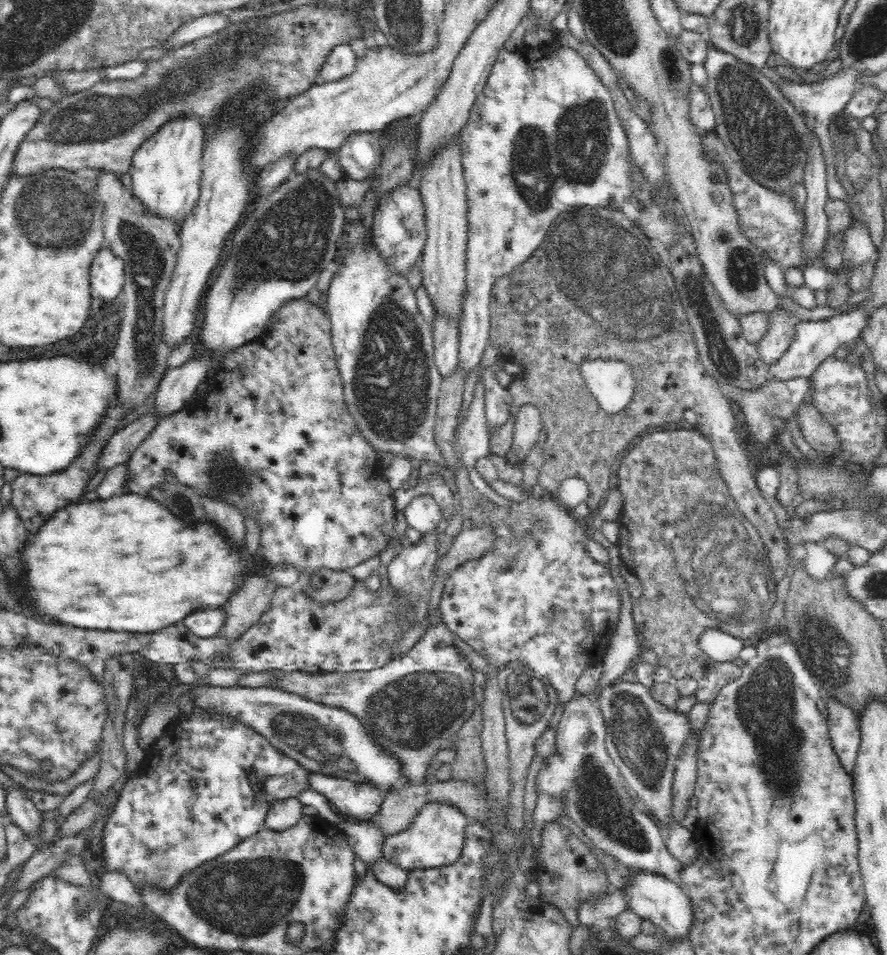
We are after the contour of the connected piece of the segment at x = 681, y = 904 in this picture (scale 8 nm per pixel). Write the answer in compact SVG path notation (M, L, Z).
M644 871L633 877L627 887L620 888L620 891L624 891L628 908L643 919L654 923L668 939L687 939L691 934L692 926L695 924L692 899L679 883L657 873Z

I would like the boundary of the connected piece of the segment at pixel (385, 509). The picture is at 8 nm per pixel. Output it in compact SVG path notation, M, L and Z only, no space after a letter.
M302 298L284 304L284 307L276 312L276 316L272 318L264 336L260 339L228 352L223 364L218 366L214 376L210 377L207 391L197 400L187 404L182 410L162 418L154 426L154 430L151 430L150 434L142 440L142 444L137 446L126 464L129 469L129 475L126 478L127 492L148 495L150 491L158 488L165 481L166 474L172 474L176 482L198 490L198 494L218 497L230 505L236 505L240 512L242 509L248 509L250 515L254 515L256 523L260 525L260 546L262 553L264 553L264 559L268 560L268 564L272 567L282 563L291 564L296 568L298 574L303 573L310 576L324 567L346 571L361 562L370 560L373 556L379 556L380 552L390 543L395 544L396 550L411 544L404 533L395 531L397 510L394 508L394 495L392 495L394 490L388 484L385 470L382 469L374 445L370 444L370 441L364 437L364 433L360 431L350 409L348 409L343 377L340 375L335 348L331 340L329 316L319 303L312 304Z

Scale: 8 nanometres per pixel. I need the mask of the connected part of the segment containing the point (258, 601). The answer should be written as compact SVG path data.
M267 572L252 576L252 580L248 580L248 588L244 588L244 592L240 592L232 604L224 604L227 620L216 635L224 635L230 640L239 639L243 632L269 610L276 590L278 584L270 579Z

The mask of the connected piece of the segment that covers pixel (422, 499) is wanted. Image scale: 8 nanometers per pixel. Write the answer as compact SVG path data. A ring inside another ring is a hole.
M429 493L414 496L403 510L407 525L422 535L437 528L442 518L440 505Z

